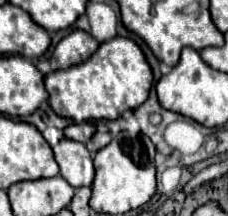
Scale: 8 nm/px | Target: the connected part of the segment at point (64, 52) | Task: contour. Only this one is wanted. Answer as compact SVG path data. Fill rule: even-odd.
M73 29L73 33L65 35L53 49L51 55L51 67L53 69L67 69L71 65L87 61L99 47L99 41L95 41L89 33Z

